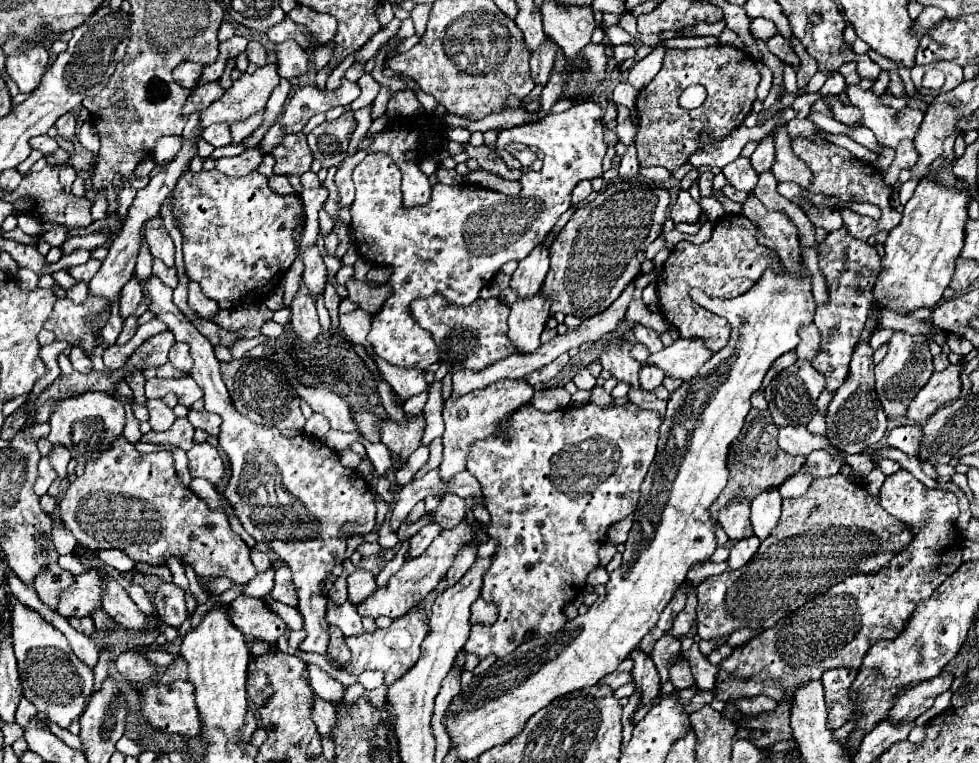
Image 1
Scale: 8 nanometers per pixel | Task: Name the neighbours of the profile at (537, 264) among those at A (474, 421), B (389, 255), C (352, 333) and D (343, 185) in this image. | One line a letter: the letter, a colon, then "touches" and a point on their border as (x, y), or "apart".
A: apart
B: touches (535, 245)
C: apart
D: apart

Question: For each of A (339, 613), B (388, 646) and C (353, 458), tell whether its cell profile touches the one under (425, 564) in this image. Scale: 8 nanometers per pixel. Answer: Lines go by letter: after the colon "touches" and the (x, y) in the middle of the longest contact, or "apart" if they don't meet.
A: touches (358, 612)
B: touches (404, 614)
C: apart

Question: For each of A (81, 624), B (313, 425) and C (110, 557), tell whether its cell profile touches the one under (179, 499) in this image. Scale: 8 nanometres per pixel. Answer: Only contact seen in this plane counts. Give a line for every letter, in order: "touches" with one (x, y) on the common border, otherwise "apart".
A: apart
B: apart
C: touches (119, 549)

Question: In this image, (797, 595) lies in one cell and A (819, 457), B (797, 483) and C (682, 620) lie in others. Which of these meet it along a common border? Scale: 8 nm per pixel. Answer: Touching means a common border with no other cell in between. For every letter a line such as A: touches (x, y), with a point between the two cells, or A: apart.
A: touches (825, 477)
B: touches (799, 495)
C: touches (696, 605)

